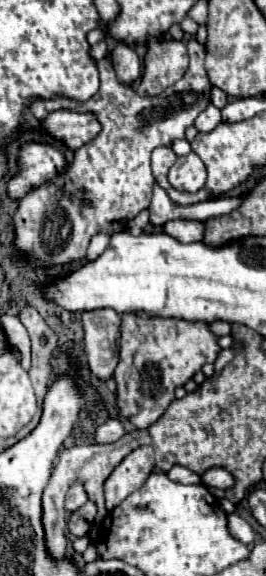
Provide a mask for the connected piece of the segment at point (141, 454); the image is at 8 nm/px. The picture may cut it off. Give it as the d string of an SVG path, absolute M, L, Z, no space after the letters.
M139 446L137 450L133 450L133 454L129 454L105 482L107 508L119 506L129 494L139 490L153 468L155 458L151 446Z

